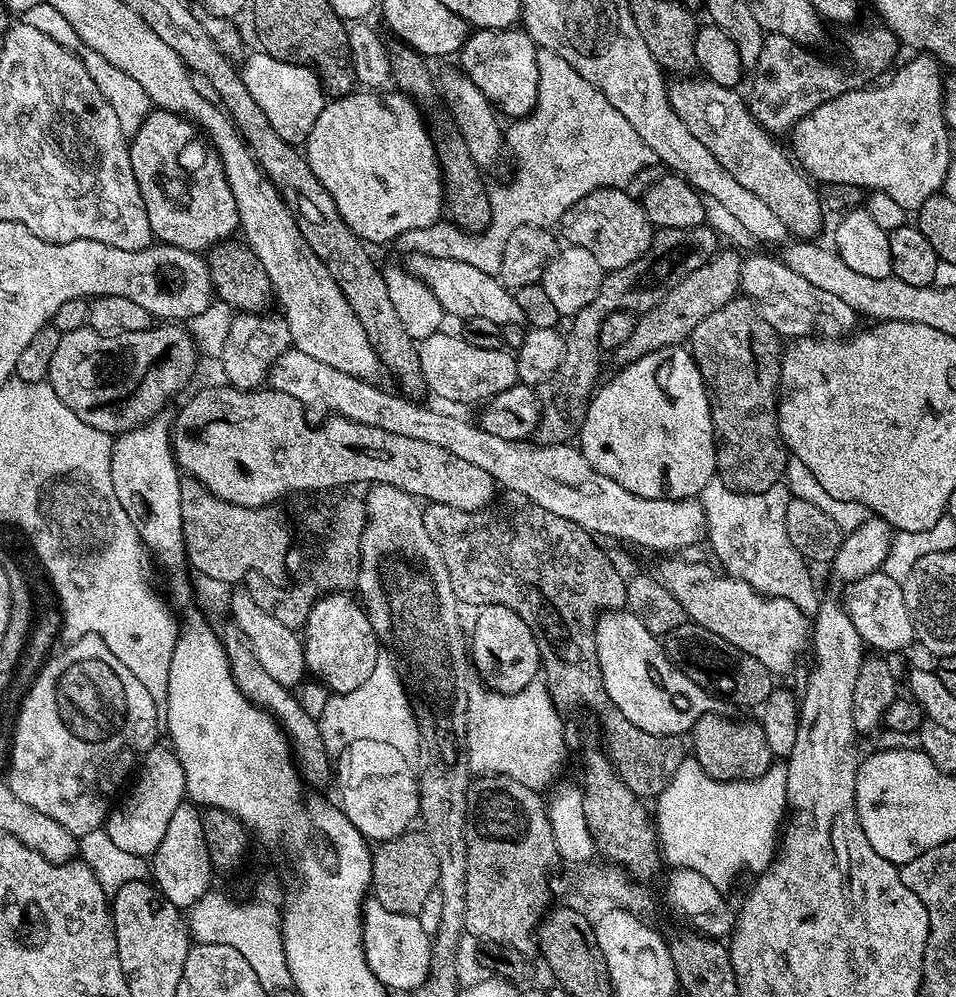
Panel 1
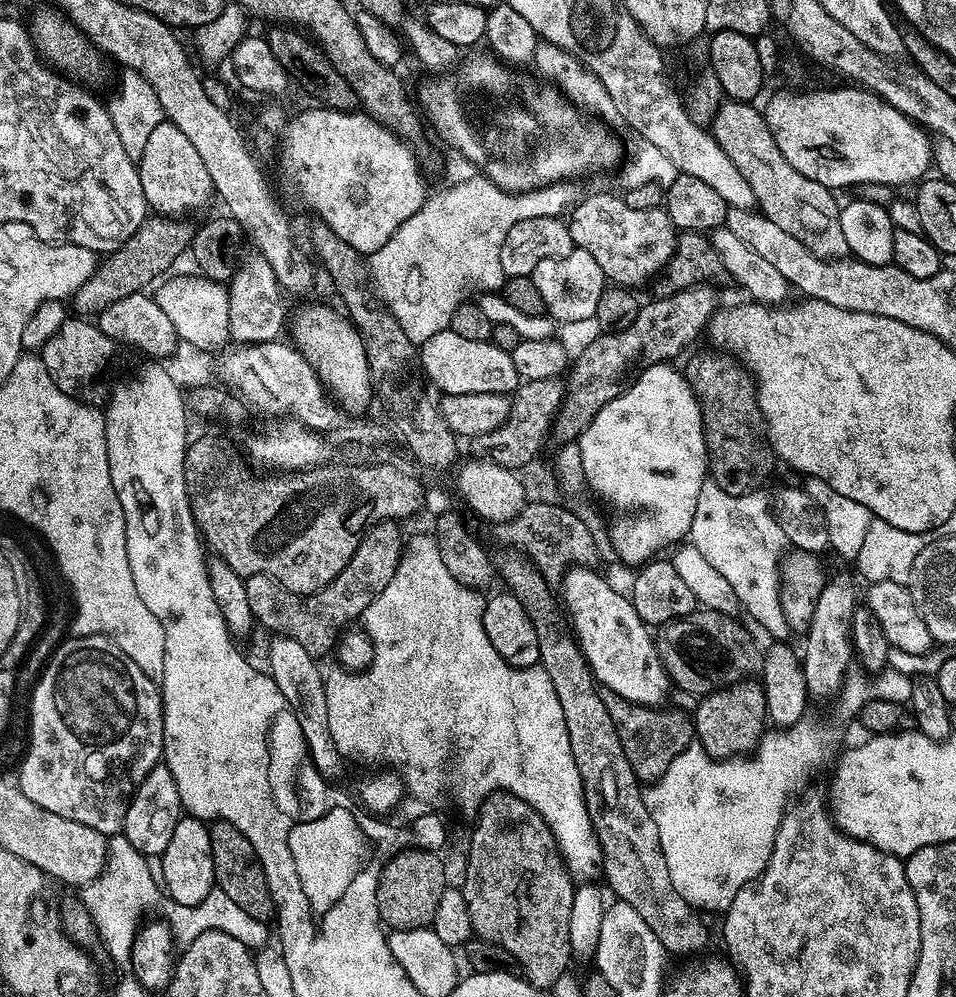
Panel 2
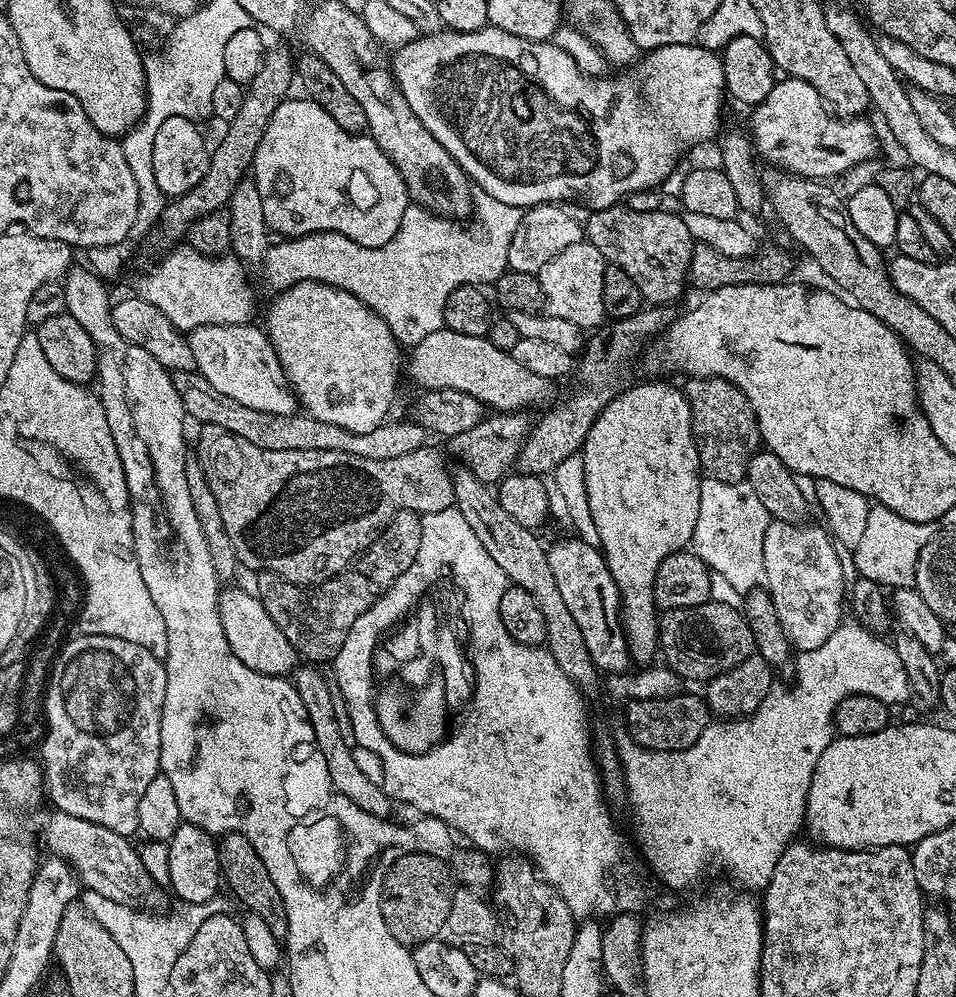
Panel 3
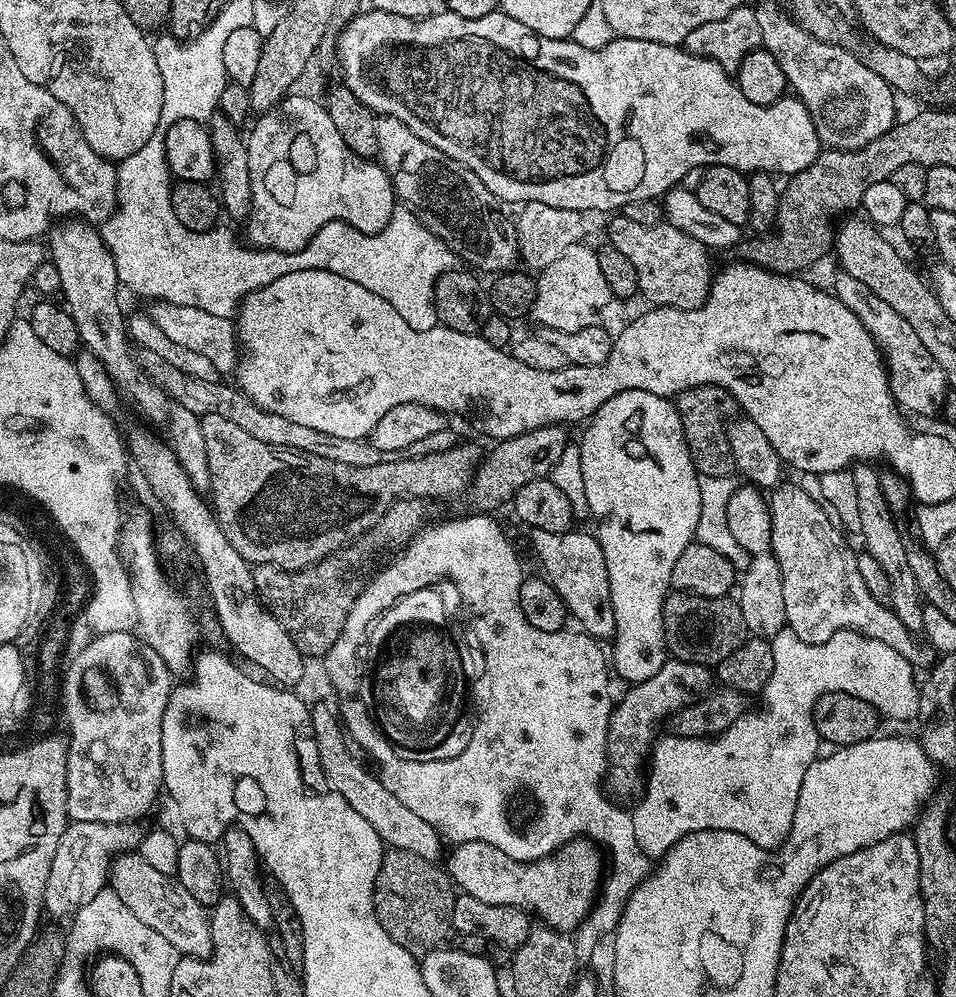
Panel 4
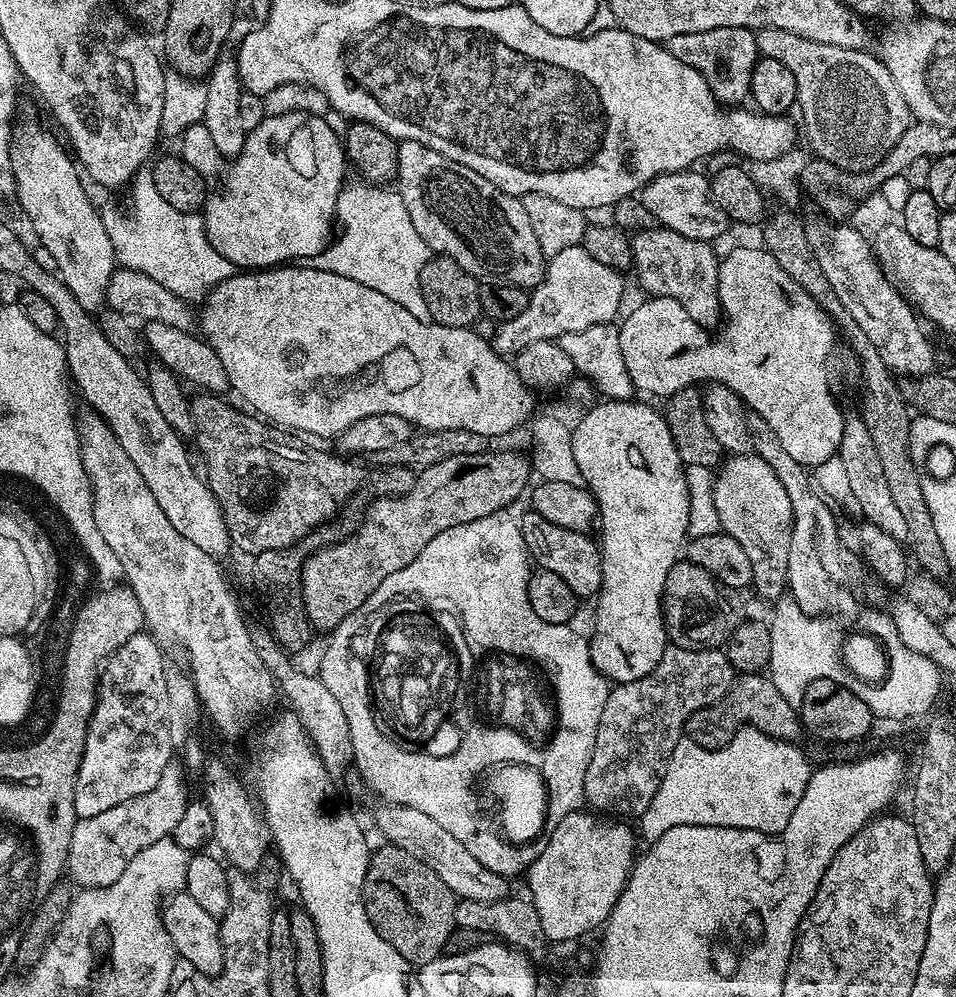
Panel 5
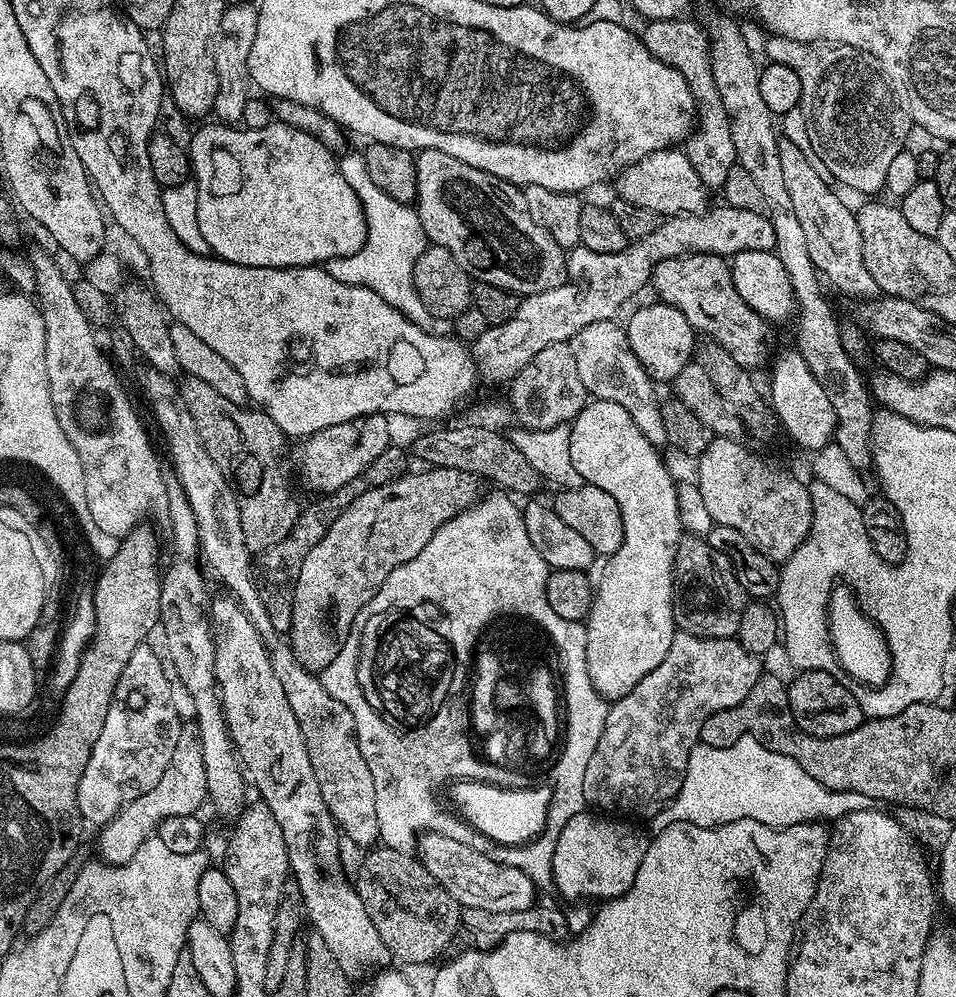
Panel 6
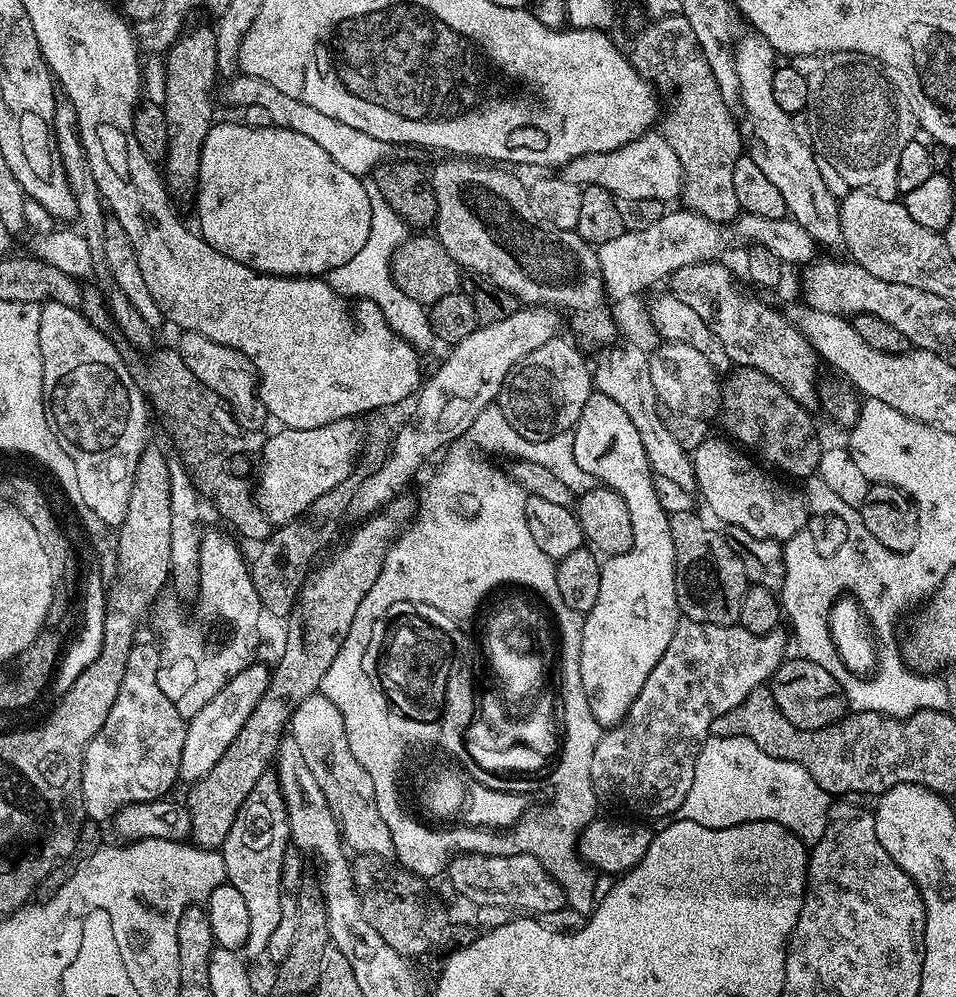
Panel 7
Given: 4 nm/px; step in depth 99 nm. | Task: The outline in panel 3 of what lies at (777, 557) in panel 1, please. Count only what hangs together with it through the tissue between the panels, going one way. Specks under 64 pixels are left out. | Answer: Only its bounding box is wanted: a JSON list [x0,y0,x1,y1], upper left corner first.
[691,477,772,595]

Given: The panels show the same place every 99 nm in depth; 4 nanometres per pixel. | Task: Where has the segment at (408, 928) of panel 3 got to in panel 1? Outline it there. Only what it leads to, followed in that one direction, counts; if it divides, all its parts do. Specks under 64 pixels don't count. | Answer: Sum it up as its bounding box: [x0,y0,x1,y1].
[370,830,440,916]

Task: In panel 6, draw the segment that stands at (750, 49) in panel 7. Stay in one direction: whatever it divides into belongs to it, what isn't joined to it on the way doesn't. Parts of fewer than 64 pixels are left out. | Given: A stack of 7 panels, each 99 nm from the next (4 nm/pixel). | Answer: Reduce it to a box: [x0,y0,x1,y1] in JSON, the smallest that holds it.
[778,139,877,293]

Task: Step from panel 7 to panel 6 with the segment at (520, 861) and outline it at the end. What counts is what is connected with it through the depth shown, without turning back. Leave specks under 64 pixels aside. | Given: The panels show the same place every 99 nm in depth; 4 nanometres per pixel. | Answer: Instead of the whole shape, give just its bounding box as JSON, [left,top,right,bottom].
[418,831,537,911]

